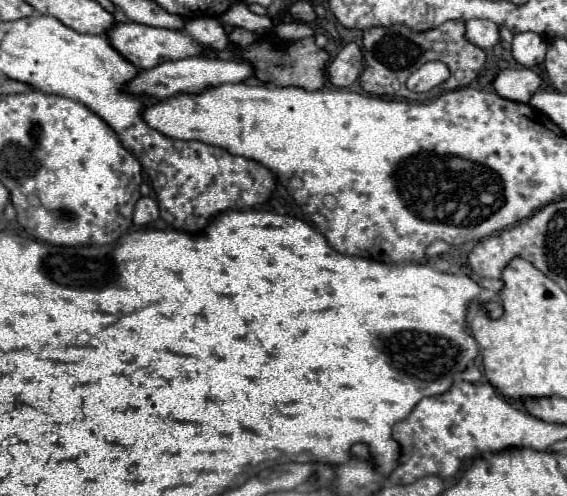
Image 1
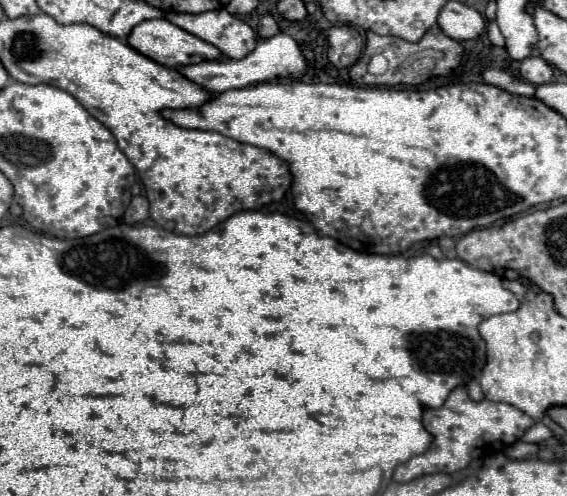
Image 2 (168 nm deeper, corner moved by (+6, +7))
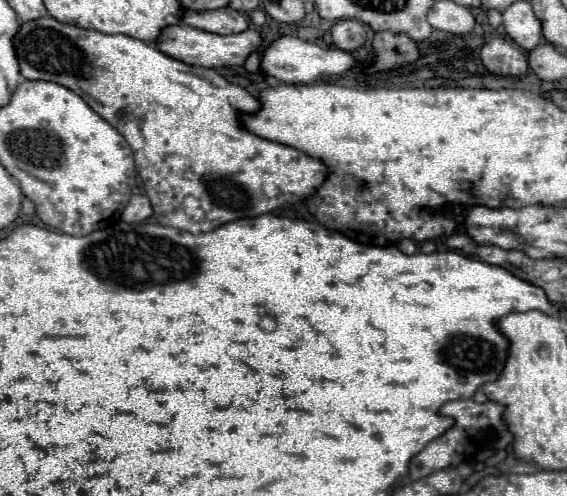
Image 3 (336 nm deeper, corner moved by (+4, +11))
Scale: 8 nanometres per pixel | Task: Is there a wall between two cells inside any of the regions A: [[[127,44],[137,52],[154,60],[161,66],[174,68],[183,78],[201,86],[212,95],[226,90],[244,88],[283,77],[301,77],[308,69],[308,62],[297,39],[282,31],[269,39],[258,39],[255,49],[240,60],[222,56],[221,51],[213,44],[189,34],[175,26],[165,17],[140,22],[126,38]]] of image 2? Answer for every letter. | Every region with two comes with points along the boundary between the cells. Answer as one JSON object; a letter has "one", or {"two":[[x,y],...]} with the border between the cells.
{"A":{"two":[[222,56],[214,59],[203,59],[194,63],[179,64],[173,67]]}}

